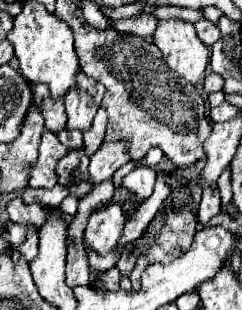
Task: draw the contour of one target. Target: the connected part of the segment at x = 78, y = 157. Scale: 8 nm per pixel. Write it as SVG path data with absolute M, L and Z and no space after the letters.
M69 150L63 160L57 162L57 178L59 184L67 186L71 192L81 198L85 192L89 192L89 156L85 156L83 150Z

